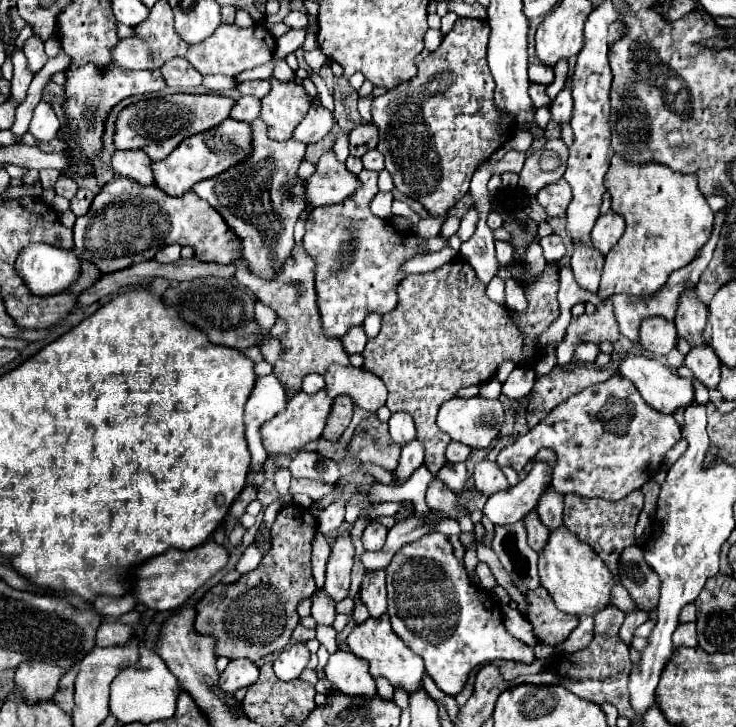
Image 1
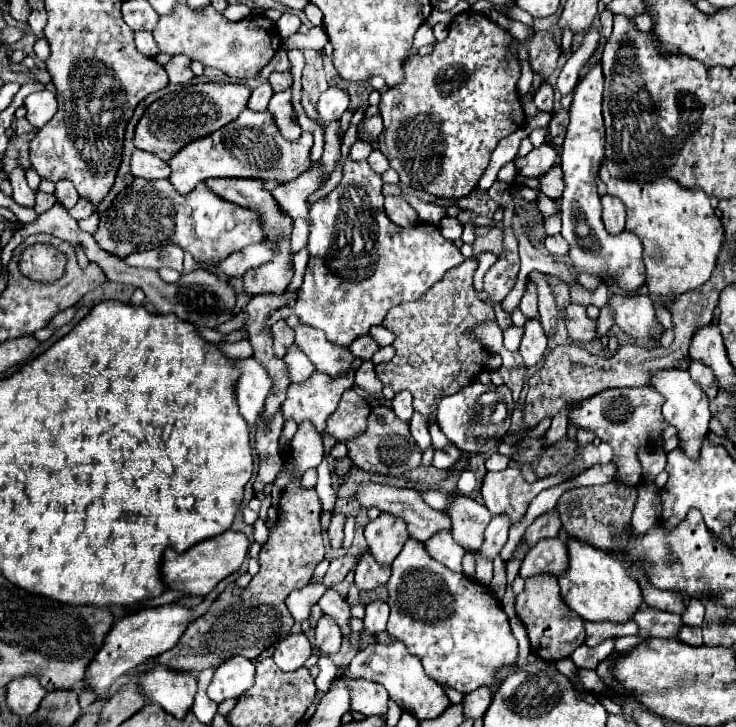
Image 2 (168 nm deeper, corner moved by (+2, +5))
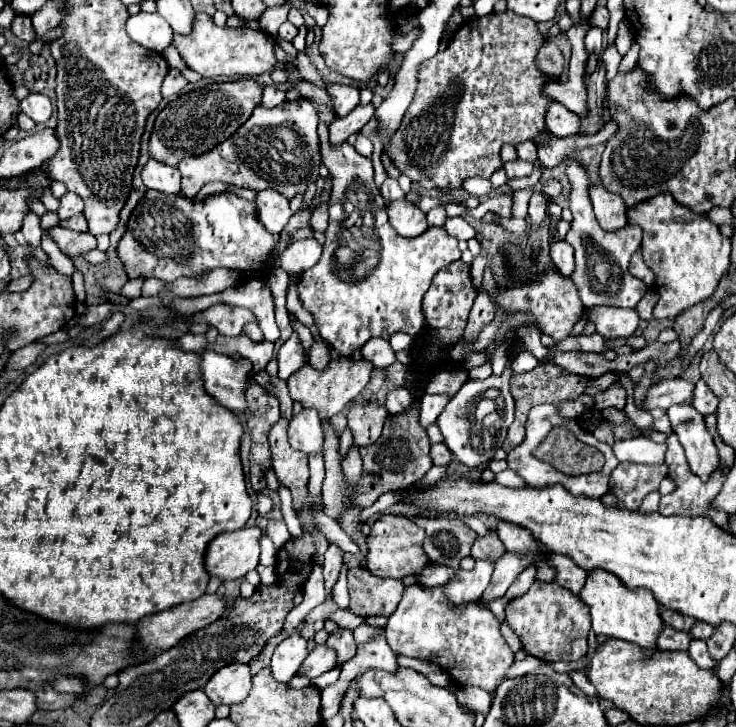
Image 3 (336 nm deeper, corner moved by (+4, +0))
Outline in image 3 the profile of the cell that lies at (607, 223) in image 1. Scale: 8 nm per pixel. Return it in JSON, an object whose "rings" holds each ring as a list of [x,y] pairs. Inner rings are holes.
{"rings":[[[593,185],[589,195],[595,207],[595,217],[605,231],[617,231],[627,225],[627,219],[625,219],[627,205],[619,195],[603,189],[603,185]]]}

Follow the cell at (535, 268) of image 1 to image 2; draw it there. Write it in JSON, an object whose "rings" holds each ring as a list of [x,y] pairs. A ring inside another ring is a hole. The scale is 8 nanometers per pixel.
{"rings":[[[527,282],[527,290],[525,290],[525,296],[523,296],[523,300],[521,300],[521,306],[519,306],[519,310],[523,312],[525,320],[539,320],[535,282]]]}

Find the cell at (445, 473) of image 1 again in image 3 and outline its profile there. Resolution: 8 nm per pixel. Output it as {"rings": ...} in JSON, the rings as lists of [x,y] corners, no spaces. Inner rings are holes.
{"rings":[[[439,443],[439,445],[431,447],[431,459],[433,459],[433,465],[449,465],[451,459],[453,459],[453,455],[447,449],[447,445]]]}

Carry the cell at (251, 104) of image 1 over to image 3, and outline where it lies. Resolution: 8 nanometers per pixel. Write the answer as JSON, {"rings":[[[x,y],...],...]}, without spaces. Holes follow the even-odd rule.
{"rings":[[[265,87],[263,89],[263,99],[261,99],[263,107],[275,107],[283,101],[285,101],[285,91],[279,91],[275,87]]]}

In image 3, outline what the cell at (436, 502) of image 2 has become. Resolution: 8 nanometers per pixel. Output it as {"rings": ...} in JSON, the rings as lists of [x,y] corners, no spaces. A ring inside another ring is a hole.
{"rings":[[[462,516],[459,517],[461,521],[463,521],[467,526],[469,526],[472,530],[478,533],[479,536],[486,535],[489,529],[485,526],[485,524],[475,516]]]}

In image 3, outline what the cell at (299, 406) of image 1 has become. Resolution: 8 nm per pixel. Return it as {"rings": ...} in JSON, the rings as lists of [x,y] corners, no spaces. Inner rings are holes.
{"rings":[[[347,357],[331,361],[331,365],[327,365],[325,371],[315,371],[311,365],[303,365],[303,369],[299,369],[299,373],[295,373],[291,381],[287,381],[287,389],[293,401],[299,401],[303,407],[315,409],[321,421],[329,421],[363,391],[371,371],[373,371],[373,365],[369,361],[363,361],[363,359],[353,361]]]}

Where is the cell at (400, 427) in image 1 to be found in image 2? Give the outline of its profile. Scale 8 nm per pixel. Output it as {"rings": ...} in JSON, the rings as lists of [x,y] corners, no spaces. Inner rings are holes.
{"rings":[[[401,390],[401,392],[395,394],[395,398],[391,400],[391,404],[393,404],[393,412],[397,414],[397,418],[401,418],[401,420],[411,420],[411,414],[413,414],[411,400],[413,400],[411,392]]]}

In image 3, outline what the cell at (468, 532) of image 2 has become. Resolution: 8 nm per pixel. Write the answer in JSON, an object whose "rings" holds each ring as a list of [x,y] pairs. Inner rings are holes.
{"rings":[[[489,529],[487,535],[477,537],[475,543],[471,545],[471,557],[473,557],[473,559],[477,559],[477,557],[487,557],[487,559],[497,561],[497,559],[501,557],[503,549],[505,549],[505,547],[503,547],[503,543],[499,541],[497,533]]]}

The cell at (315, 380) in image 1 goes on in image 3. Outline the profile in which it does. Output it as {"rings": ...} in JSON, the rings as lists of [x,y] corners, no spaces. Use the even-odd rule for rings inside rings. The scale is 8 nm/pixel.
{"rings":[[[295,333],[281,345],[277,359],[279,359],[279,379],[283,379],[283,381],[287,381],[299,367],[305,365],[305,361],[307,361],[305,349]]]}

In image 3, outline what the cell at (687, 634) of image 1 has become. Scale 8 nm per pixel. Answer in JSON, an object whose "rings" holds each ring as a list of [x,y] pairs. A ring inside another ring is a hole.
{"rings":[[[691,639],[689,655],[691,655],[691,659],[693,659],[695,663],[699,663],[699,667],[703,667],[703,669],[715,669],[715,665],[717,665],[717,663],[709,657],[707,645],[705,645],[705,641],[701,641],[701,639]]]}

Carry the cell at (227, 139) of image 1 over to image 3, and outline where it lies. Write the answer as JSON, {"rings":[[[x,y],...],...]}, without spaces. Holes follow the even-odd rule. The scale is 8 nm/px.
{"rings":[[[283,101],[273,109],[257,107],[253,115],[221,145],[199,155],[187,157],[177,167],[181,171],[181,193],[195,197],[205,183],[221,181],[247,189],[275,189],[287,199],[305,193],[307,185],[319,179],[319,117],[311,101]]]}

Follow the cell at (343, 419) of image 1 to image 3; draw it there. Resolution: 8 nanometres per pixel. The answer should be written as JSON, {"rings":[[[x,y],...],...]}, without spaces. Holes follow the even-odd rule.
{"rings":[[[353,403],[347,413],[347,425],[353,433],[353,443],[359,447],[375,443],[375,439],[381,435],[387,415],[387,409],[377,403]]]}

